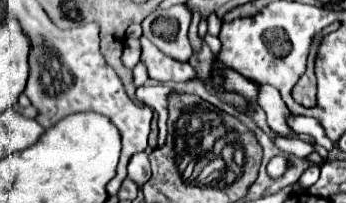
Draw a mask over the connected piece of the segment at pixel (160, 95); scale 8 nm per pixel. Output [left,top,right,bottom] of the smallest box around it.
[137,85,175,145]

